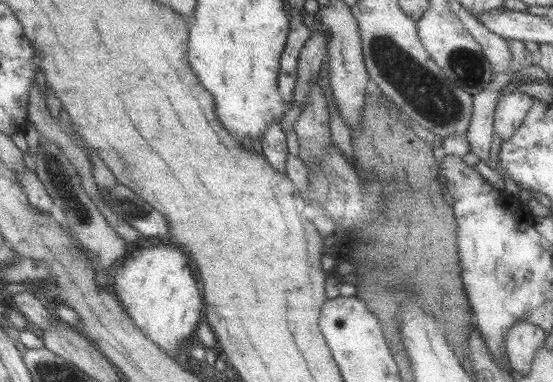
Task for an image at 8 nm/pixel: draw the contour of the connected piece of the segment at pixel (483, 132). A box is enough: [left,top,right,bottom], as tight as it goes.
[463,68,513,162]

